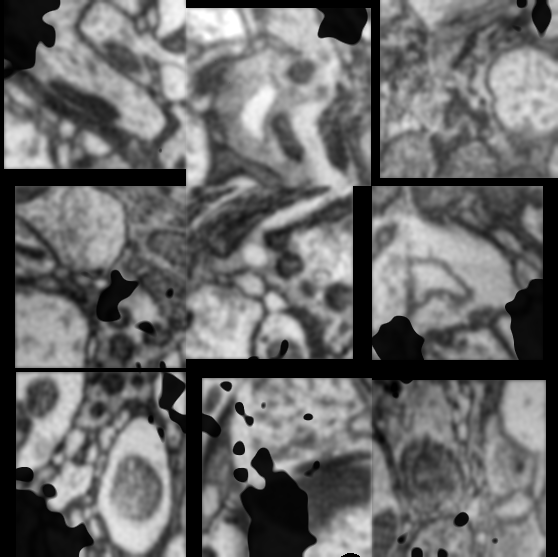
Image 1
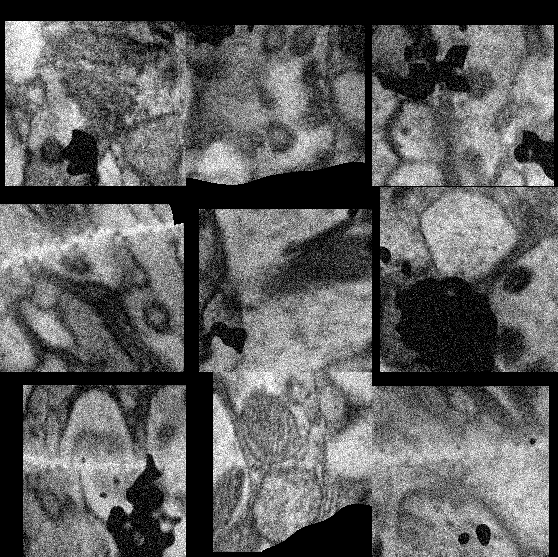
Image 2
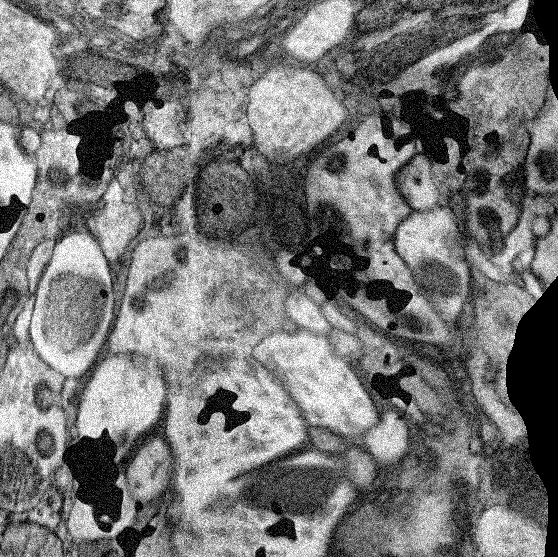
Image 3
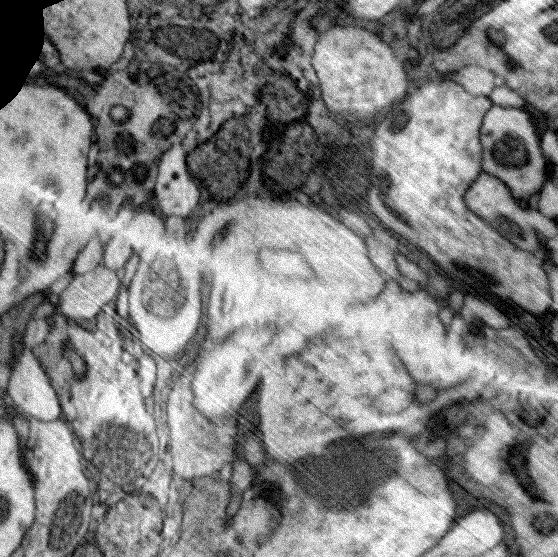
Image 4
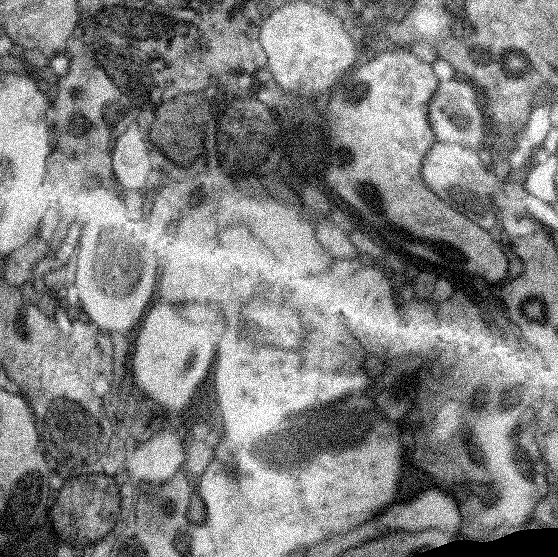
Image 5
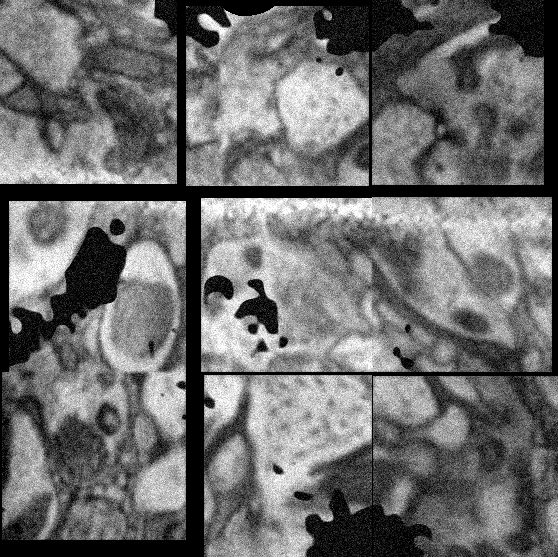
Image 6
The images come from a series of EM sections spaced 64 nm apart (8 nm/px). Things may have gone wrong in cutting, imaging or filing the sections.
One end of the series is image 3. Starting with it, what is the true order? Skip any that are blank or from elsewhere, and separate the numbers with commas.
3, 6, 2, 5, 1, 4

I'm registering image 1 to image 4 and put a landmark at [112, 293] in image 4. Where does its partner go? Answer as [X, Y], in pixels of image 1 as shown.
[84, 490]

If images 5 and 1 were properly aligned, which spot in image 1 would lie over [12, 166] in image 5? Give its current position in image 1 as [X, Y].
[53, 388]

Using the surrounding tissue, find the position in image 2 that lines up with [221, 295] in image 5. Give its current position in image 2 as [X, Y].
[381, 490]

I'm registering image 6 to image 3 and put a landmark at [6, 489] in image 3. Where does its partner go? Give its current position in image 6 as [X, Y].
[70, 466]

